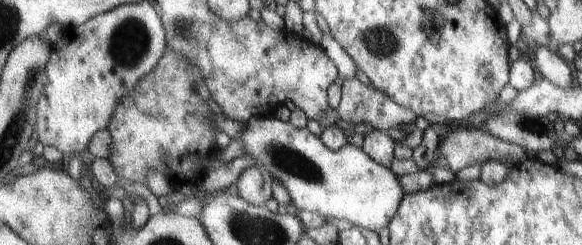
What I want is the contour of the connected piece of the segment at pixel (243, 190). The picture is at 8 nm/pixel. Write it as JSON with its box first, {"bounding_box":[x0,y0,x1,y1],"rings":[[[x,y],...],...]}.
{"bounding_box":[236,166,274,206],"rings":[[[259,166],[243,170],[236,181],[237,194],[256,206],[265,206],[274,197],[274,179]]]}

